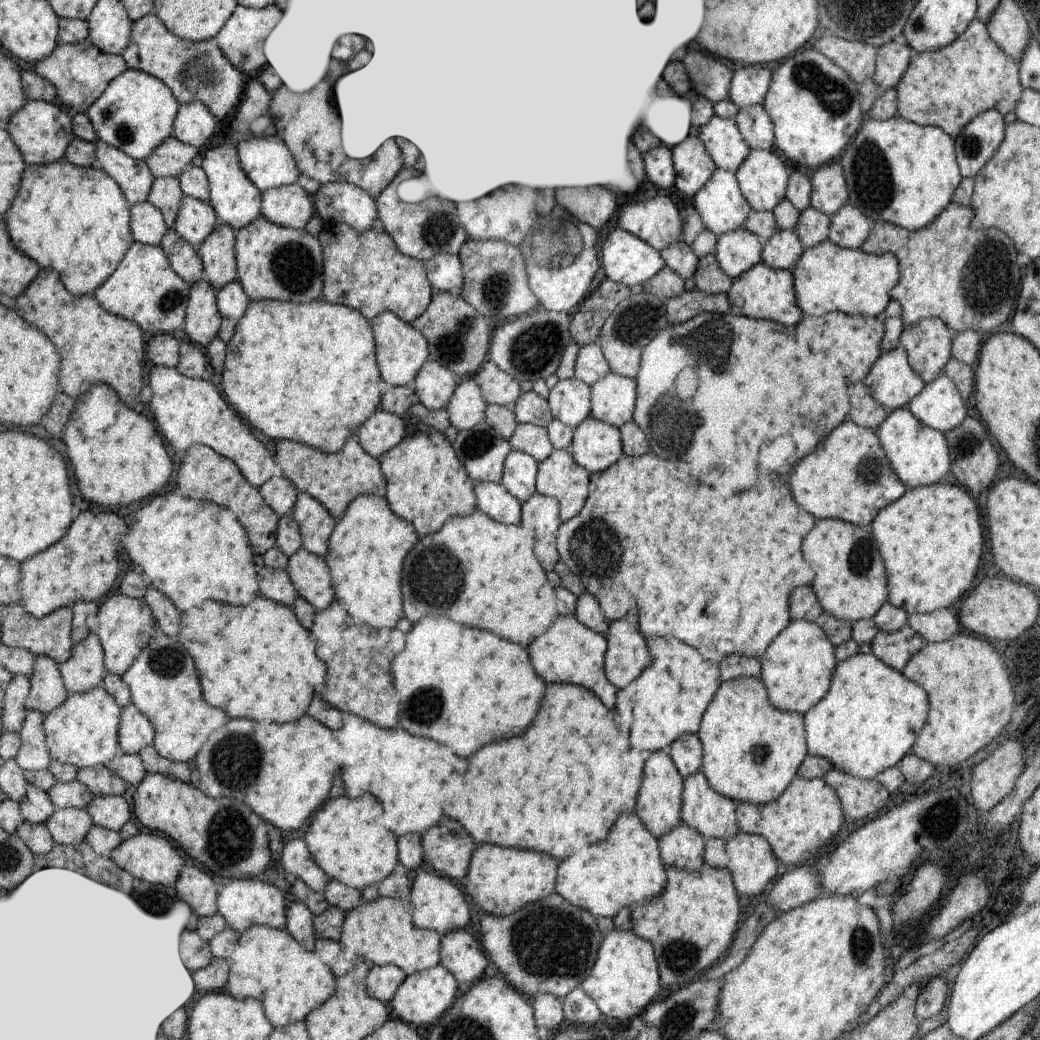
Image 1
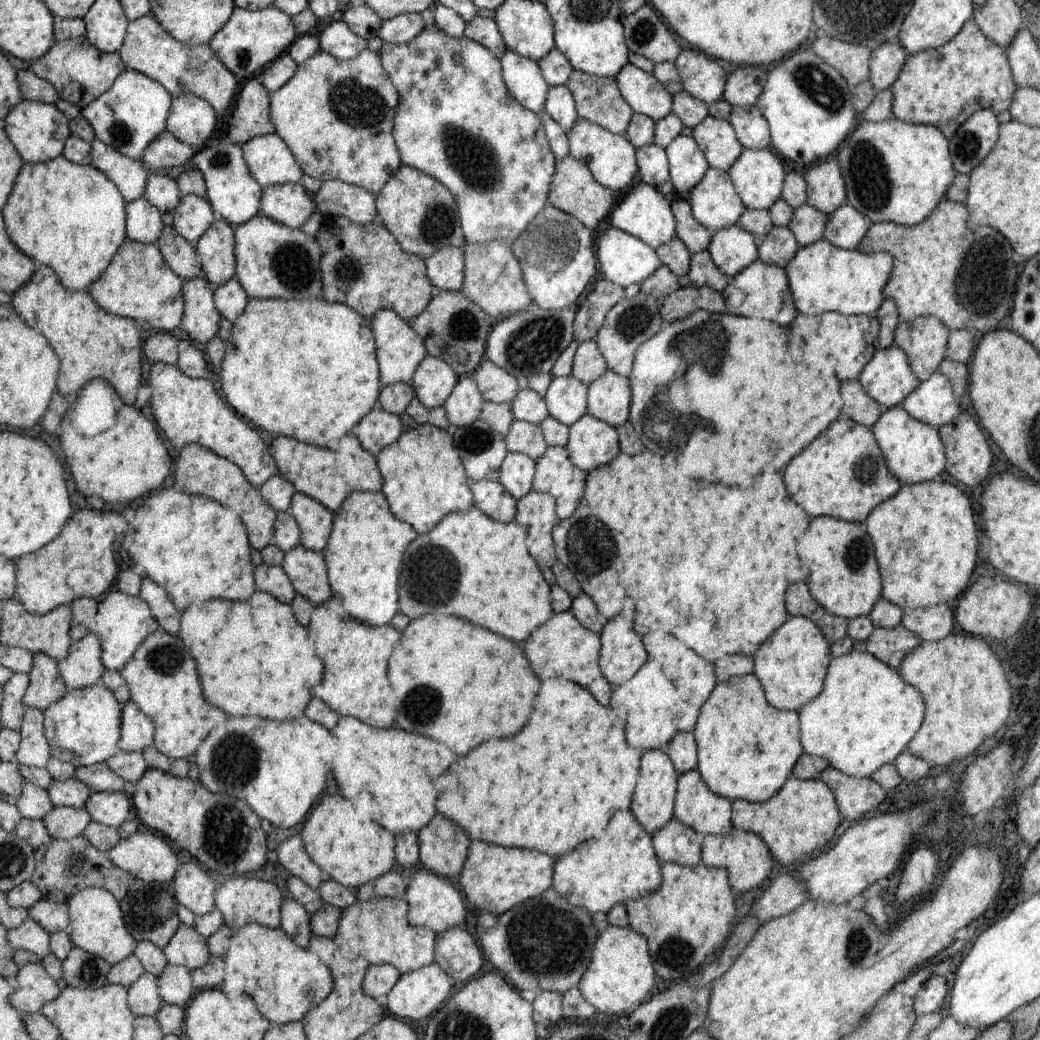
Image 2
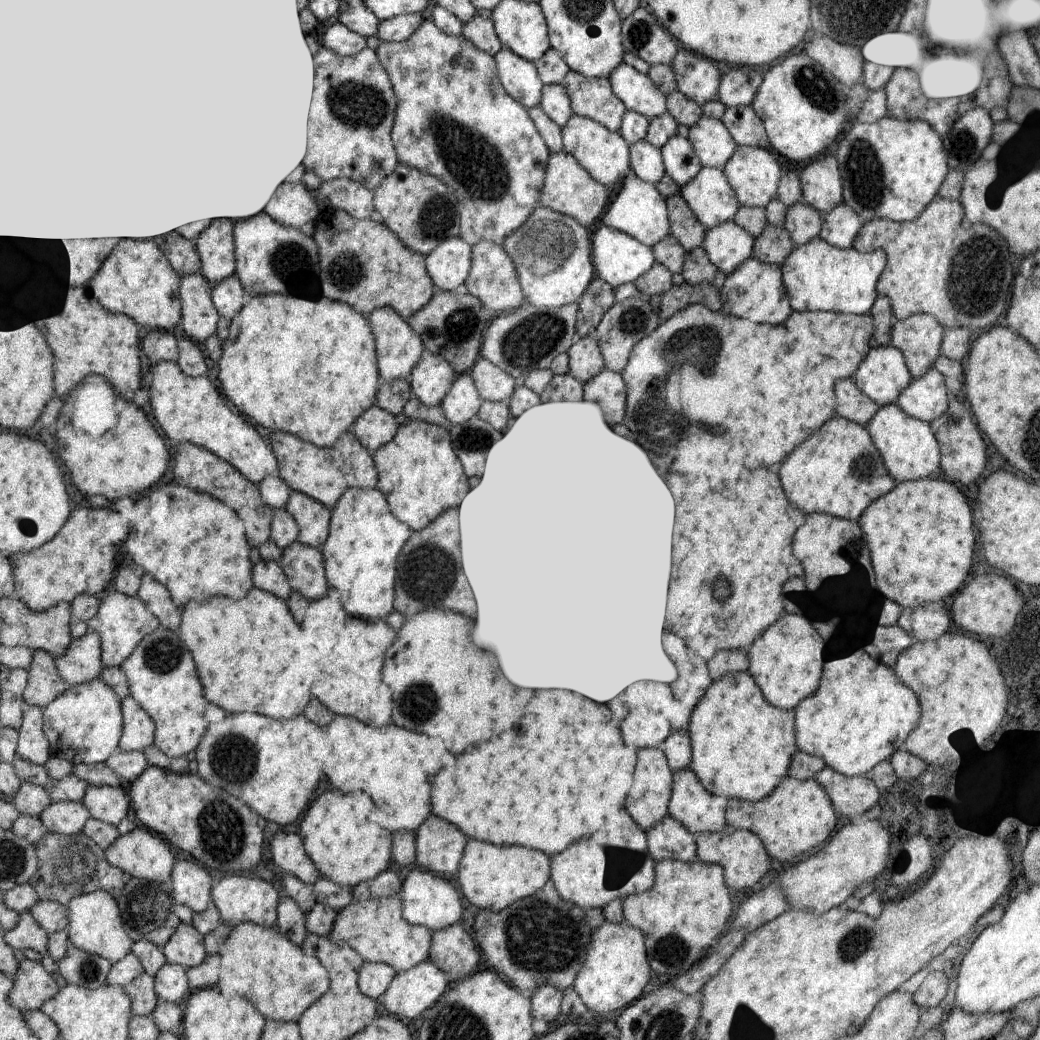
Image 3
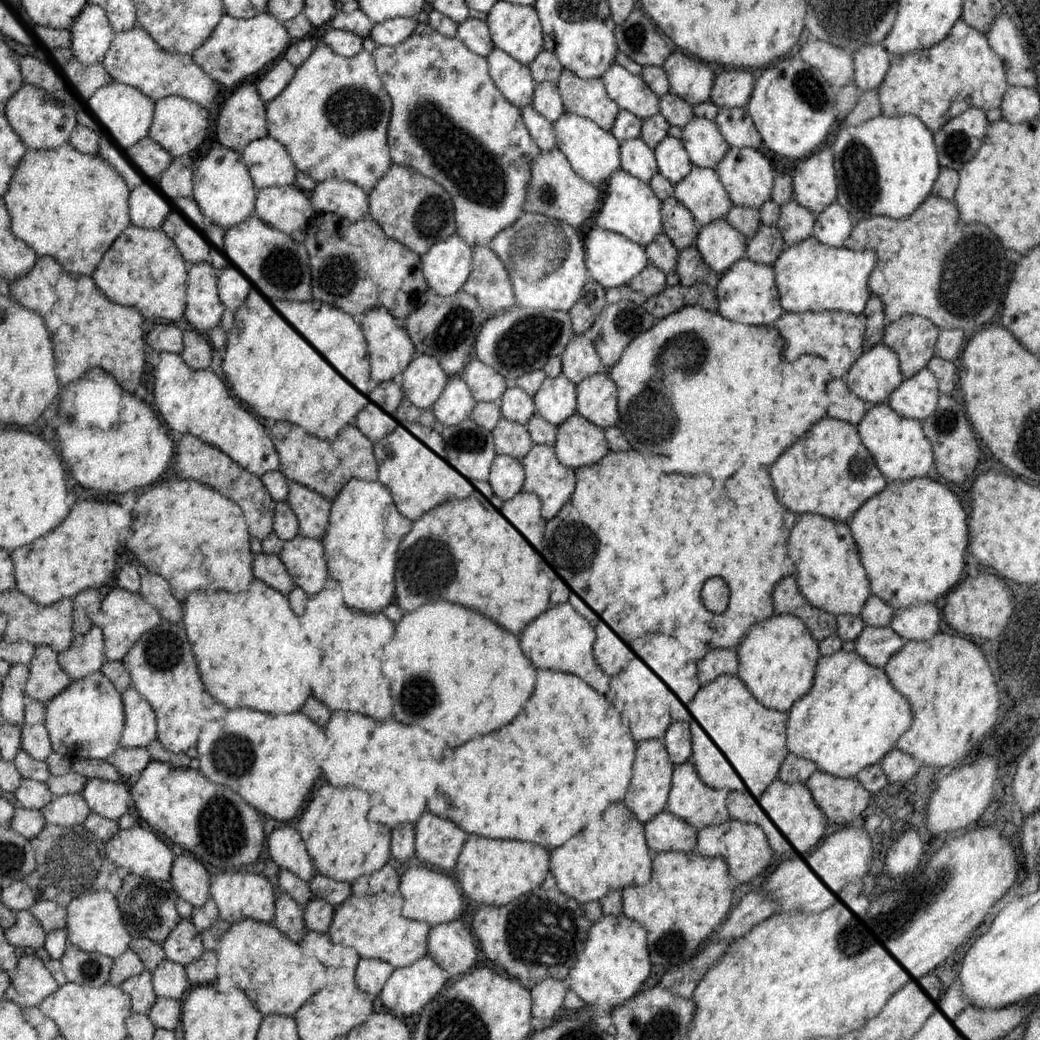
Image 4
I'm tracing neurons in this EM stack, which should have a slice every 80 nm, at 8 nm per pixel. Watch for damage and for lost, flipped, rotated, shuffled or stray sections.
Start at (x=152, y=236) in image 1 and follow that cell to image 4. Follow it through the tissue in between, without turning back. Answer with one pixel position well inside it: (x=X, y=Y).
(x=150, y=209)

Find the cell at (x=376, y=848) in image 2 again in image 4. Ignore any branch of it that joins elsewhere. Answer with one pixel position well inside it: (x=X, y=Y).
(x=342, y=844)

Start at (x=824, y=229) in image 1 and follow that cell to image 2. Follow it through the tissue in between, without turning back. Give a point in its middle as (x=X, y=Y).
(x=808, y=224)

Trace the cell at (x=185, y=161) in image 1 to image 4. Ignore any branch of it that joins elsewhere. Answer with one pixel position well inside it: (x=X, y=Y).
(x=146, y=160)

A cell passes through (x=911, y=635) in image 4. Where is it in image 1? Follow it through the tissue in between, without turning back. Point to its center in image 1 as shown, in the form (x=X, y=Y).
(x=938, y=626)

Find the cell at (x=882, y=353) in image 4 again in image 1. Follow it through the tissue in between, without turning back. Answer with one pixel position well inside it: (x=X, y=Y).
(x=892, y=382)

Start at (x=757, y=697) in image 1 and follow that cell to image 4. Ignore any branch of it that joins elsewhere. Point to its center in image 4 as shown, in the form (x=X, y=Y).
(x=731, y=750)

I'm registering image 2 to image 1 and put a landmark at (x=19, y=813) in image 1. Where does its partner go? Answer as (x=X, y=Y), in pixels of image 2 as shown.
(x=19, y=813)

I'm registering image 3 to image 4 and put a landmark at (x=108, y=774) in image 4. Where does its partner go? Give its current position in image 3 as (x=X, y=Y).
(x=106, y=776)

